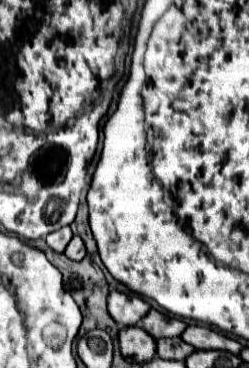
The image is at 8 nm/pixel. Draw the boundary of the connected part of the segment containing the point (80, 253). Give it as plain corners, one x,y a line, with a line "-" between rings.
74,236
74,238
68,242
64,254
66,254
70,260
82,260
82,258
86,256
86,246
84,246
82,238
80,238
80,236

